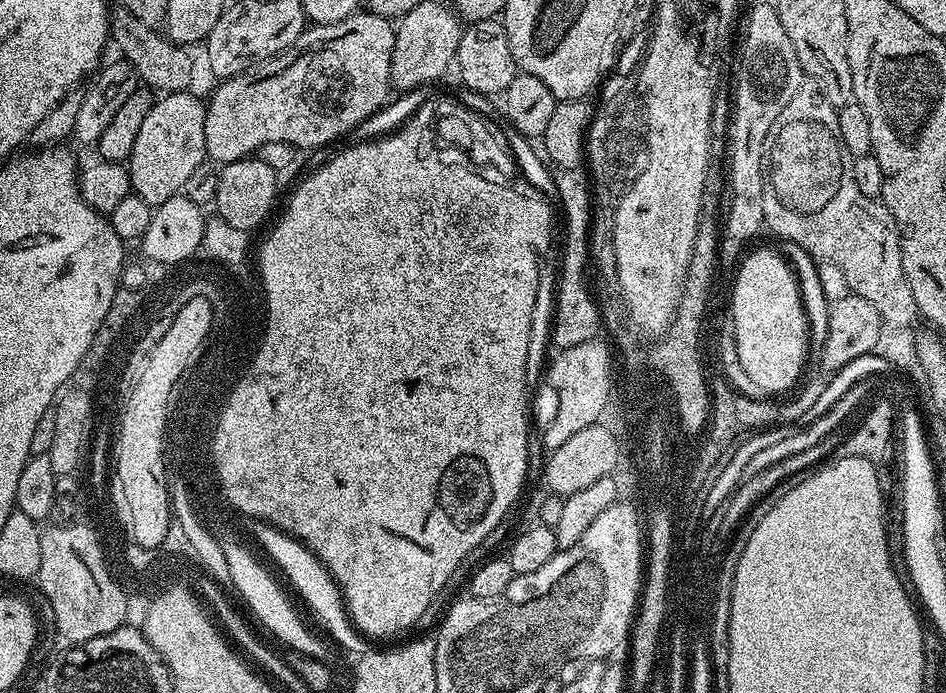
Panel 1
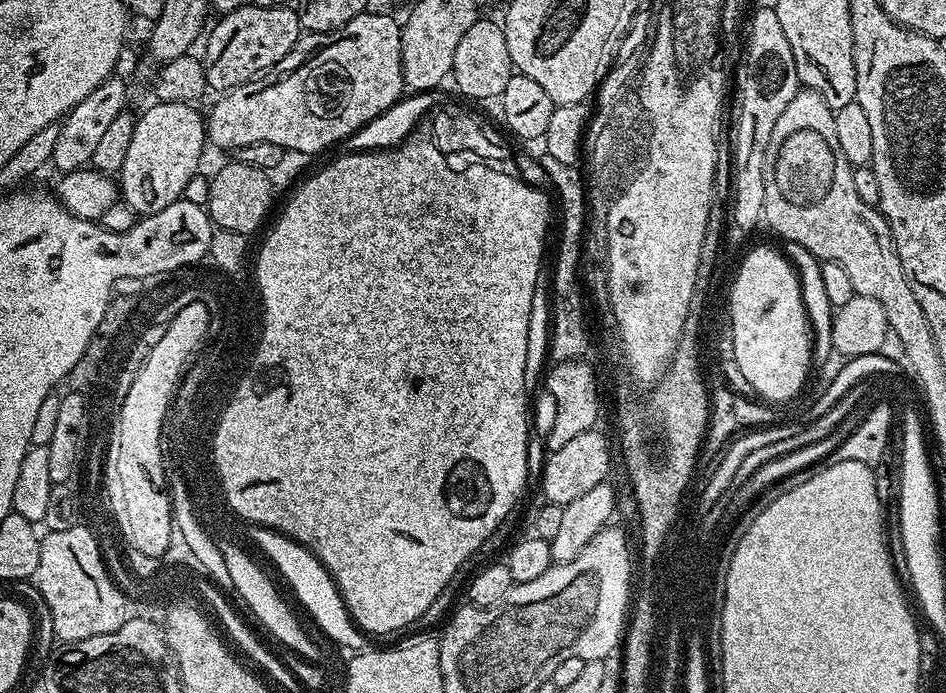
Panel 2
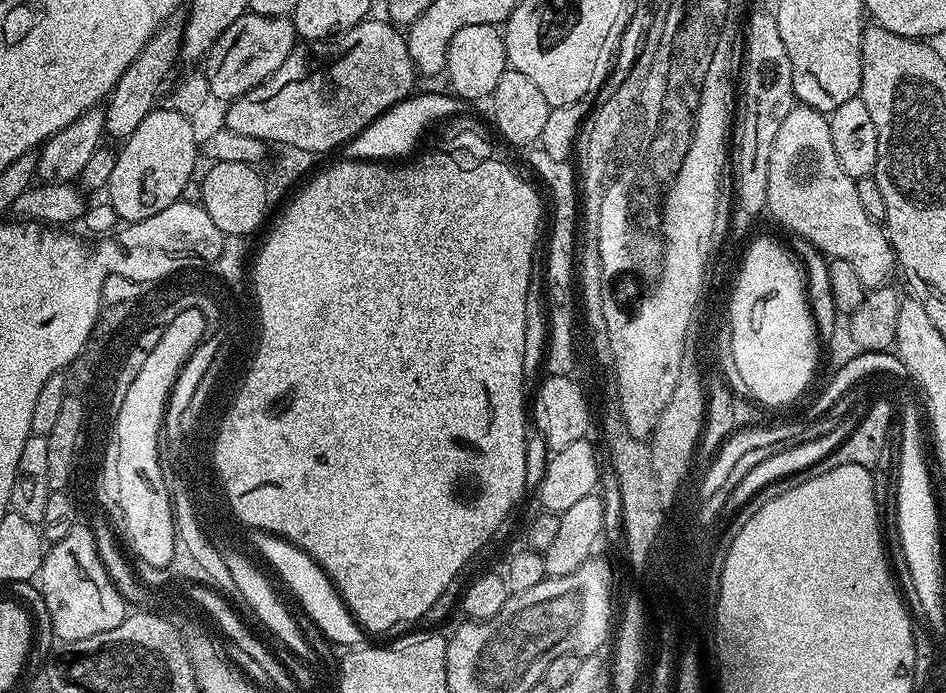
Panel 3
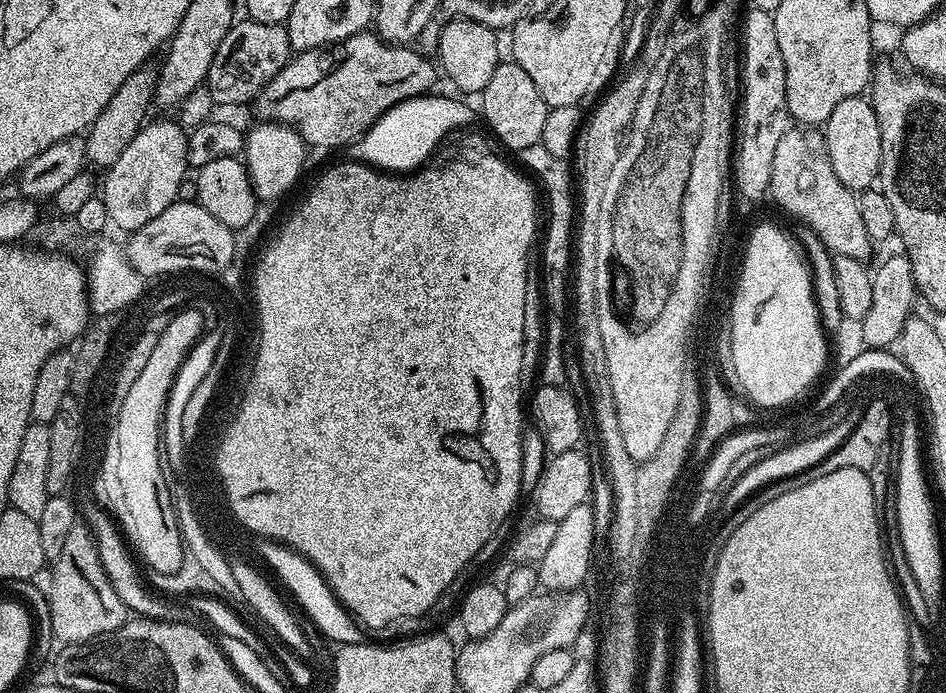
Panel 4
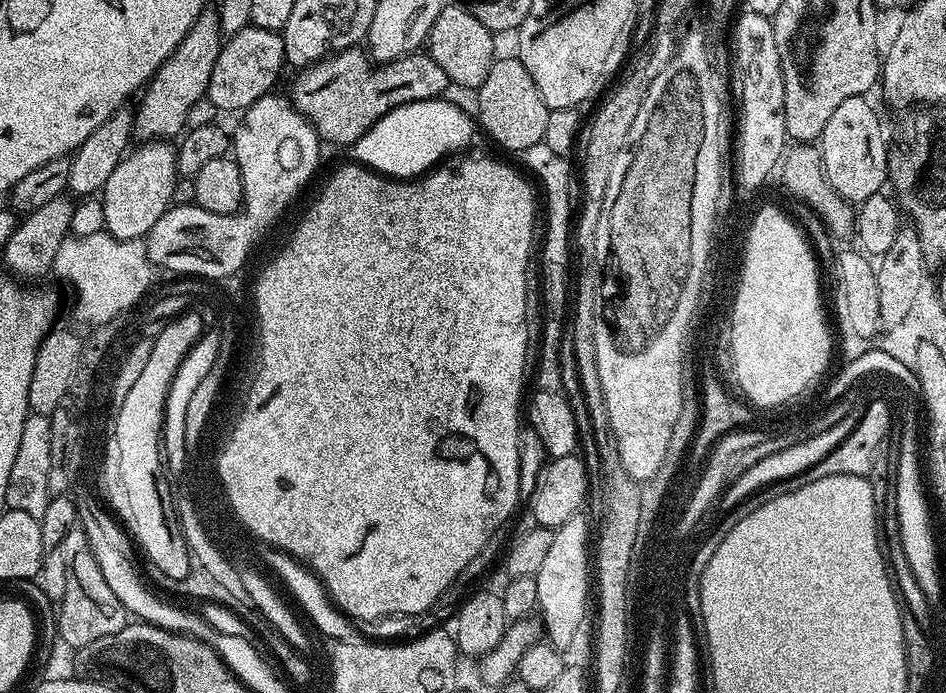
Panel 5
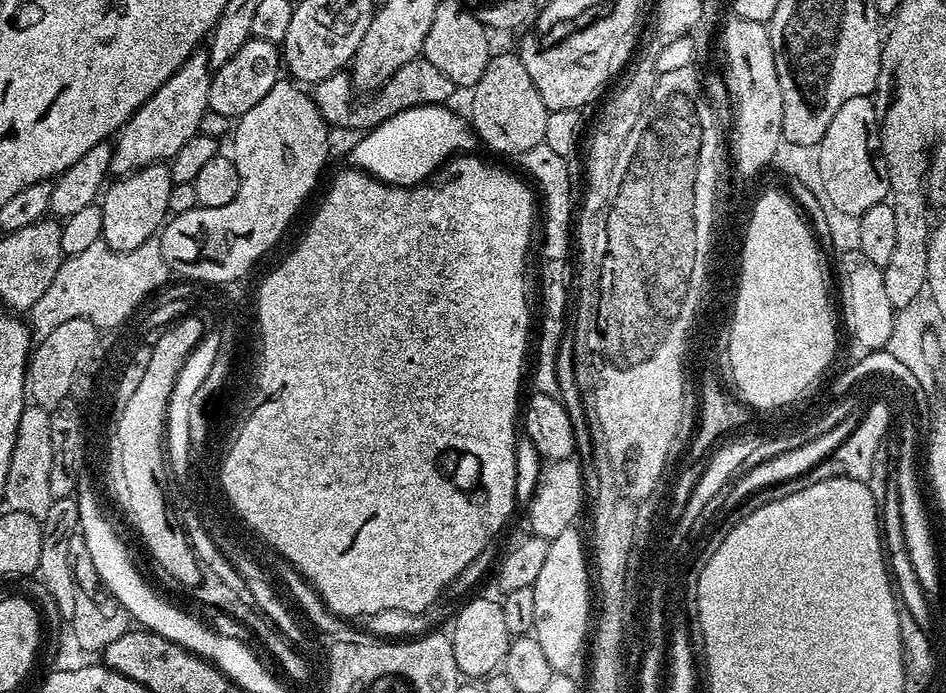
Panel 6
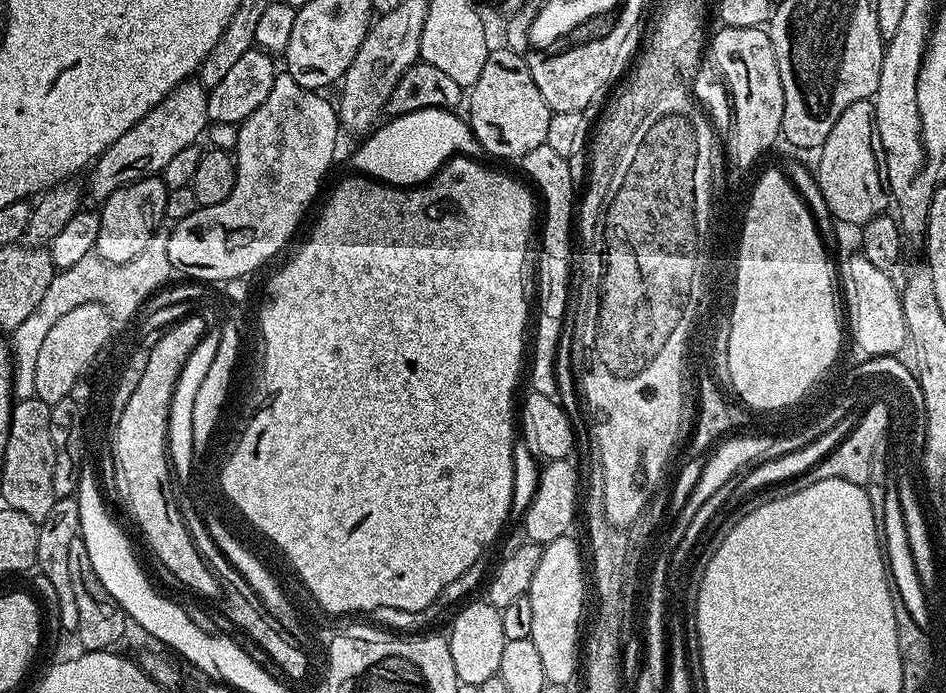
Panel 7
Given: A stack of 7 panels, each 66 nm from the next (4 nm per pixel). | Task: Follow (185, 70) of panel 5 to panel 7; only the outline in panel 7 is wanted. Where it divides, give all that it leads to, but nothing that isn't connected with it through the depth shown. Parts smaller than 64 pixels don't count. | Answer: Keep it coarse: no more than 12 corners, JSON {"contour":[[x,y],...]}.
{"contour":[[182,81],[101,156],[97,202],[163,173],[205,135],[209,89]]}

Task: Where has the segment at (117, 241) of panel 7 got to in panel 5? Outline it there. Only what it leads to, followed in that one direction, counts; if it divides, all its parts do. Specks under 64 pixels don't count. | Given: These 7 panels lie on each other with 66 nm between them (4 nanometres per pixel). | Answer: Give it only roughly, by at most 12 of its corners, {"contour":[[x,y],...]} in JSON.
{"contour":[[133,147],[102,193],[104,227],[139,240],[172,204],[176,148]]}

